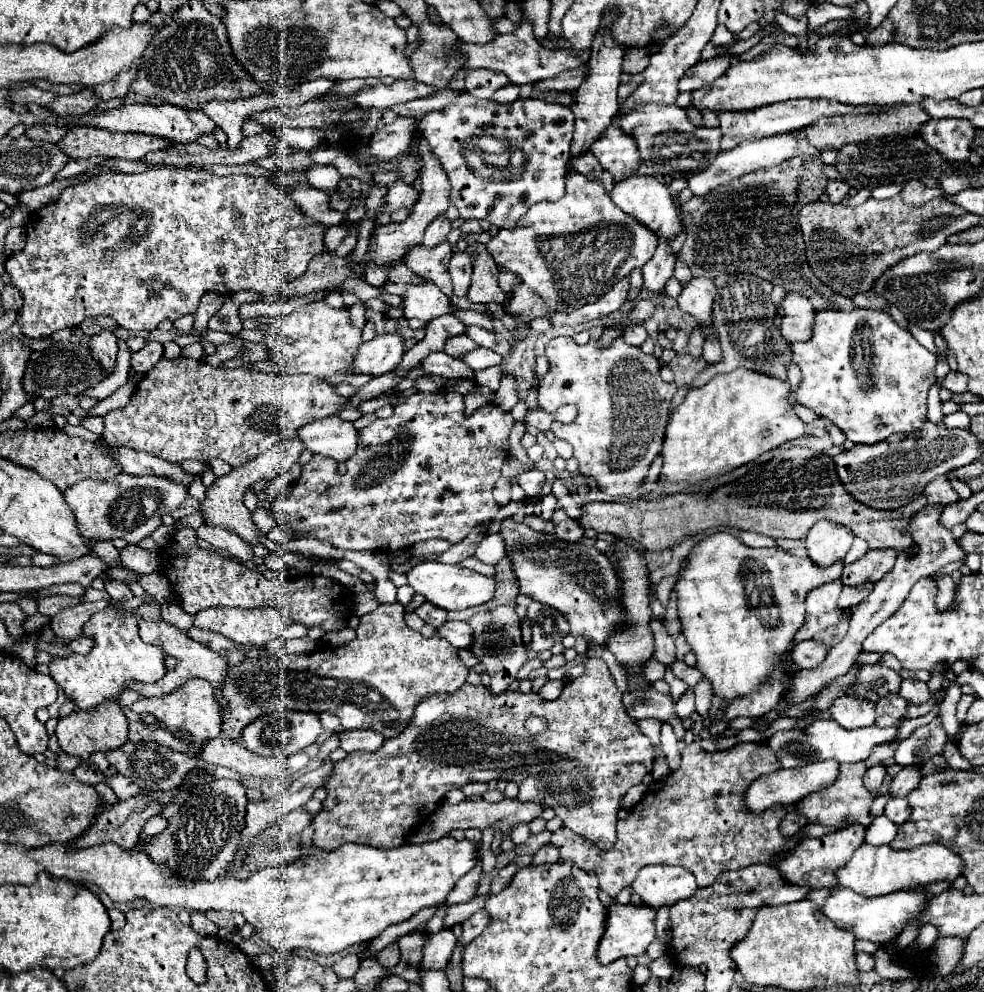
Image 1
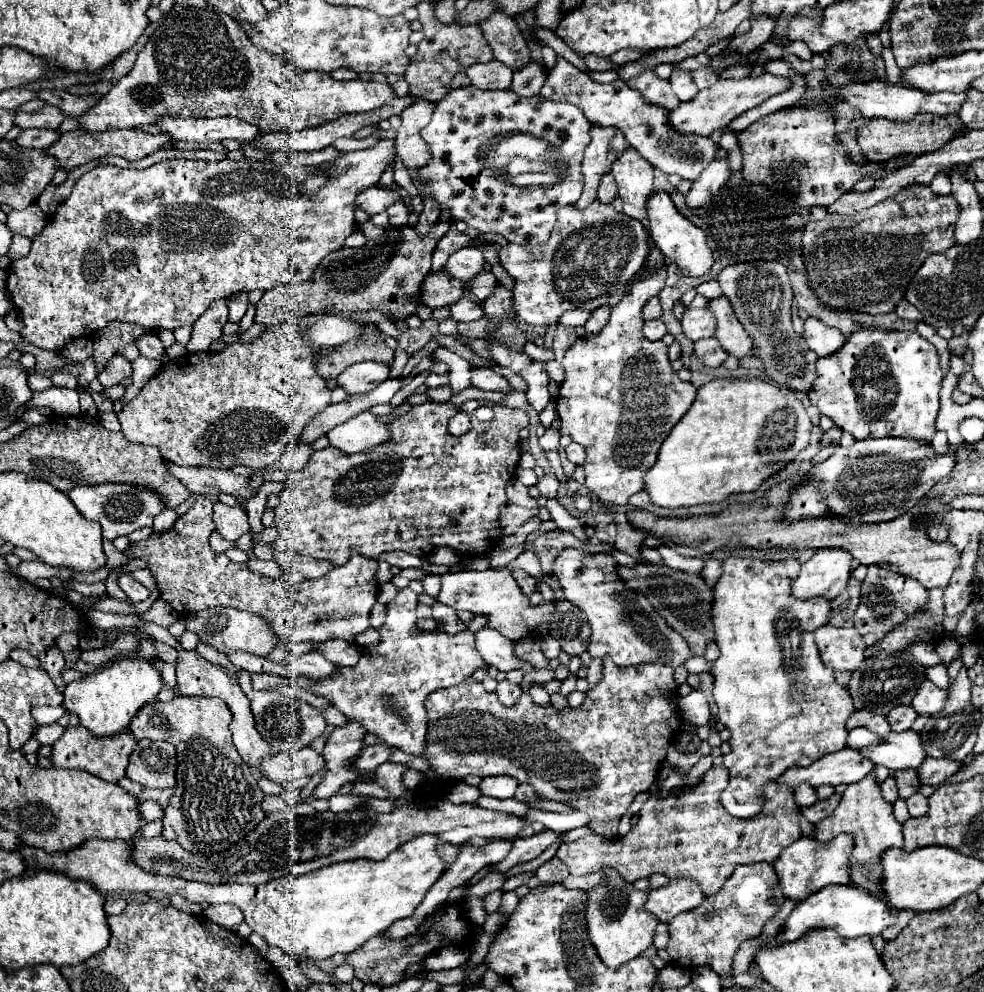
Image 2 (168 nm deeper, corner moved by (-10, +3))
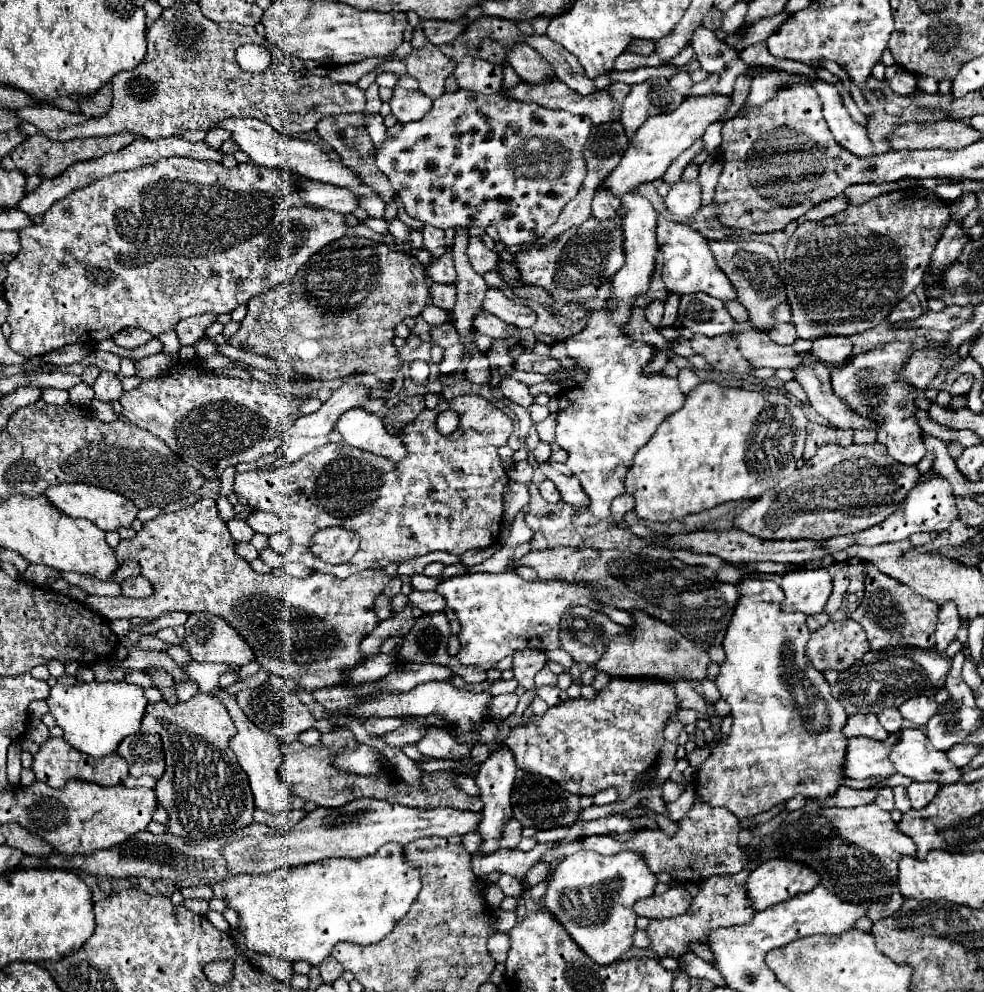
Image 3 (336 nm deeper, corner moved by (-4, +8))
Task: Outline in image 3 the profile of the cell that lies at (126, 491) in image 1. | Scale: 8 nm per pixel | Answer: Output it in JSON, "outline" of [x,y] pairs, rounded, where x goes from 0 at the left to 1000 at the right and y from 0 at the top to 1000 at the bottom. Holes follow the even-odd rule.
{"outline":[[[63,487],[63,489],[55,489],[51,493],[45,495],[45,501],[49,503],[51,509],[55,509],[59,515],[67,517],[69,521],[83,521],[93,525],[100,533],[104,535],[118,535],[122,531],[132,531],[134,525],[138,523],[138,511],[134,509],[134,505],[130,505],[128,501],[104,493],[104,491],[96,491],[96,489],[87,489],[87,487]]]}

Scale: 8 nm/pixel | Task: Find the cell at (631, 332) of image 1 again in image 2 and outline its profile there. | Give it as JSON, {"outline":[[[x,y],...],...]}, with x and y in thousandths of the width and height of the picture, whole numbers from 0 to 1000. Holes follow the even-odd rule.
{"outline":[[[663,323],[654,327],[654,339],[659,343],[673,343],[675,337],[677,337],[677,329],[673,323]]]}

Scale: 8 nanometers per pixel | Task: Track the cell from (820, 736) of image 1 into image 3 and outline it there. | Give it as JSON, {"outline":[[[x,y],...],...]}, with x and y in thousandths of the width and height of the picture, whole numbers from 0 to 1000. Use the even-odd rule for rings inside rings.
{"outline":[[[917,735],[917,745],[907,753],[904,765],[913,779],[933,789],[947,787],[965,791],[978,785],[976,773],[972,773],[959,757],[949,755],[935,735]]]}

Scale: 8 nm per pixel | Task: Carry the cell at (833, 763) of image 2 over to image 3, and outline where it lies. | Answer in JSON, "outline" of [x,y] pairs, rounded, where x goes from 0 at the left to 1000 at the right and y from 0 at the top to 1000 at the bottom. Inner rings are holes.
{"outline":[[[913,739],[904,741],[900,747],[884,747],[880,743],[864,745],[860,757],[860,771],[858,779],[864,785],[882,785],[882,783],[907,783],[909,771],[904,767],[904,755],[913,747]]]}

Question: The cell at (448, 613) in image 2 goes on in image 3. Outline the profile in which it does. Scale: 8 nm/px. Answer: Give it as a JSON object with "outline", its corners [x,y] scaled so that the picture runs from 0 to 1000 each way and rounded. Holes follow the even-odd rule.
{"outline":[[[431,618],[429,622],[423,624],[421,632],[411,642],[411,652],[409,652],[407,660],[413,666],[419,666],[419,668],[445,668],[445,670],[455,670],[455,666],[463,666],[461,662],[457,662],[453,658],[455,644],[457,644],[457,628],[453,624],[453,618]]]}

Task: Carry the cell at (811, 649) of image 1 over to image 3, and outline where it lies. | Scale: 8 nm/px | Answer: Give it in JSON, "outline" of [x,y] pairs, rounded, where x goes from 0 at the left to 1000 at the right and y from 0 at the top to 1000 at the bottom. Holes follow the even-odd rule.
{"outline":[[[843,626],[835,634],[823,640],[819,650],[819,662],[823,670],[831,676],[860,676],[866,672],[878,658],[884,656],[878,634],[866,626]]]}

